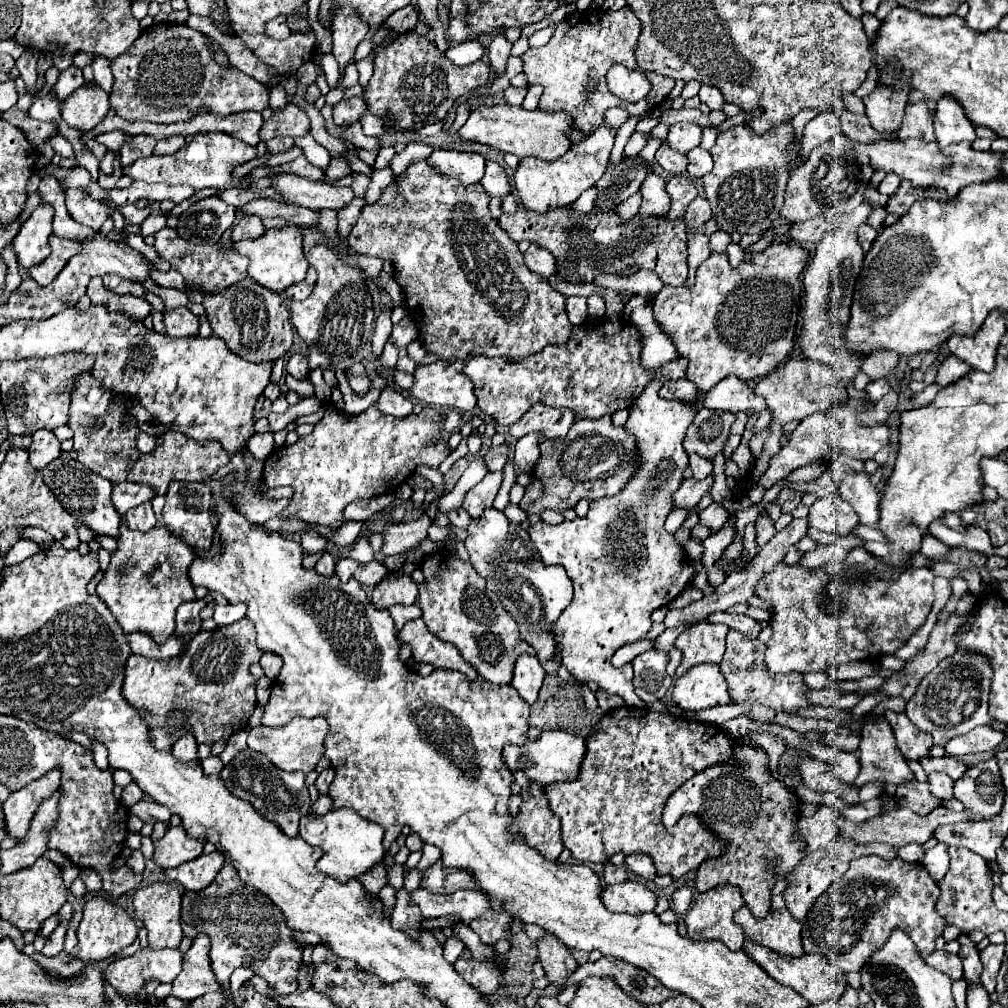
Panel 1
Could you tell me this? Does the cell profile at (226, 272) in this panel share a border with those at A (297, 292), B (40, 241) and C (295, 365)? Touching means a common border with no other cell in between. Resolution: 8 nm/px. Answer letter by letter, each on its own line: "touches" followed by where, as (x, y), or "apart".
A: apart
B: apart
C: apart

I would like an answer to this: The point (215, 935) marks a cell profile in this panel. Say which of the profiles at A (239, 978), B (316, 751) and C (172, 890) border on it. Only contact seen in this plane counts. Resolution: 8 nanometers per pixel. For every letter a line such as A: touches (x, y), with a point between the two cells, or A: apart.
A: touches (237, 968)
B: apart
C: touches (180, 907)

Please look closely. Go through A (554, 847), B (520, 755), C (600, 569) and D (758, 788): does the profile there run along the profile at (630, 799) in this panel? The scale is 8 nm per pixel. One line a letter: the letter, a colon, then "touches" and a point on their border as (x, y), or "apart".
A: touches (555, 815)
B: touches (577, 772)
C: touches (635, 706)
D: touches (696, 815)

